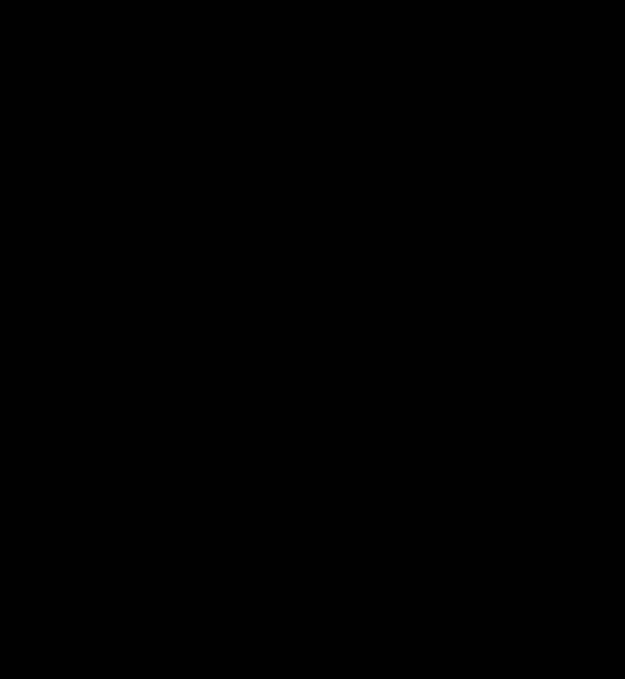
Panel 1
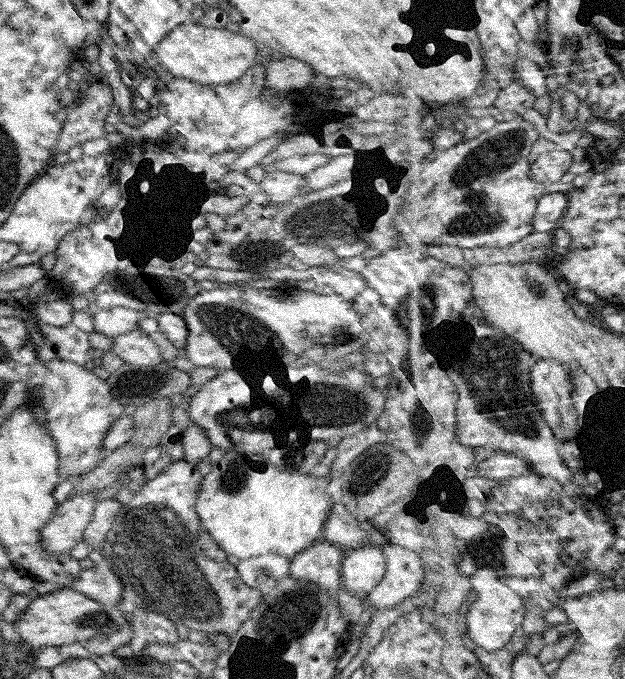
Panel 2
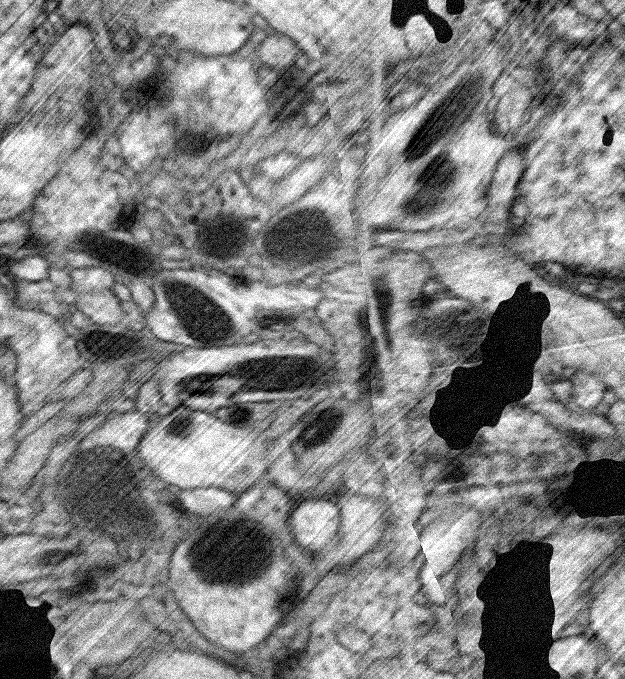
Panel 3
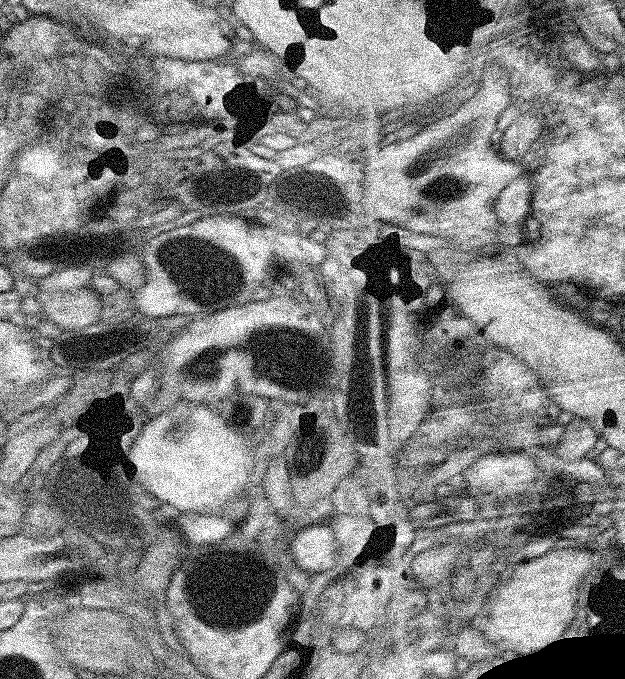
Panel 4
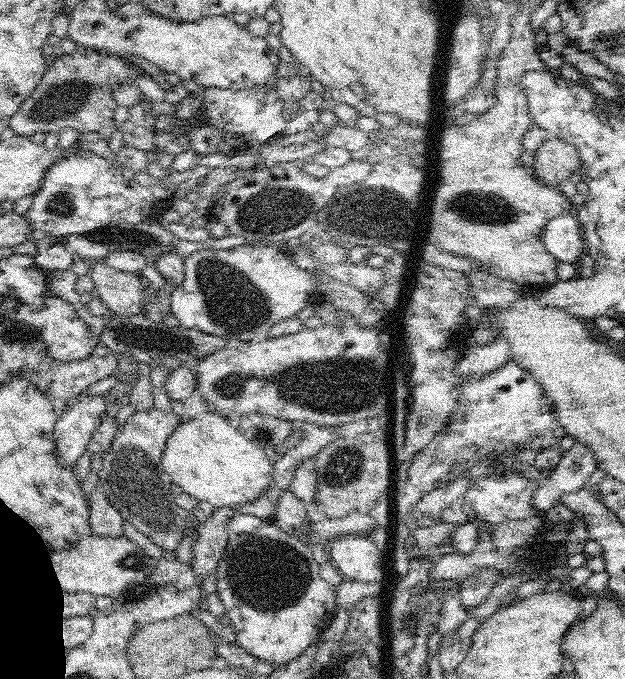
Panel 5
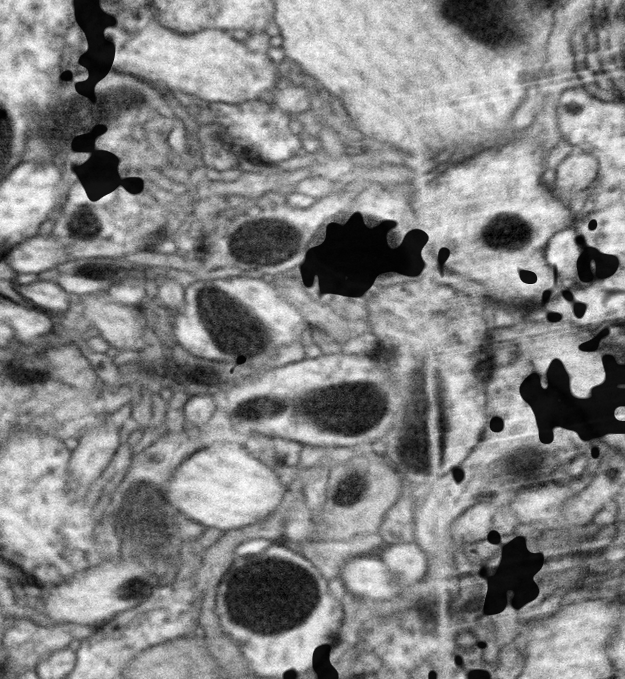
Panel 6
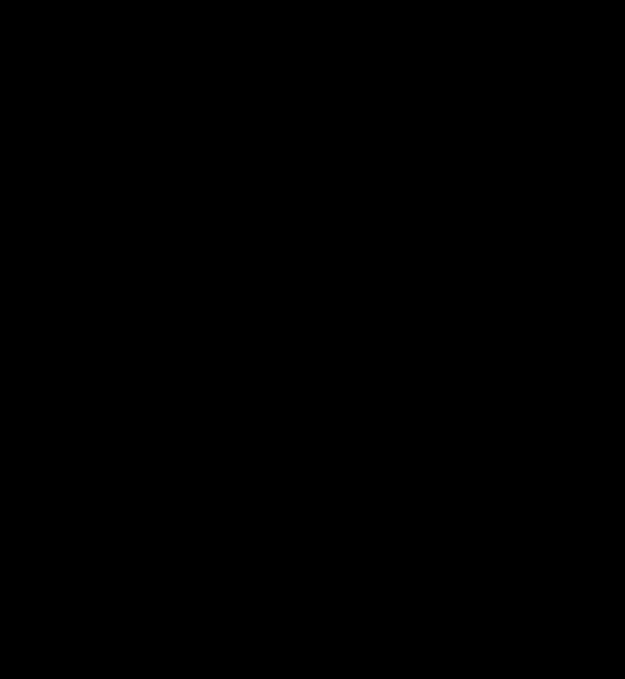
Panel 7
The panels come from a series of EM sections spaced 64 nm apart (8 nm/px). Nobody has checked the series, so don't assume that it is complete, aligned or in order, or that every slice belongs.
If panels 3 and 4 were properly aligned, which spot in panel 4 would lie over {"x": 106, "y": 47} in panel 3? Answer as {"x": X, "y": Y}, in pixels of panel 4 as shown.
{"x": 71, "y": 40}

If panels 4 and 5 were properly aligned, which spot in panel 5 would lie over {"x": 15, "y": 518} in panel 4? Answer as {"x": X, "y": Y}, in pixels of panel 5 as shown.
{"x": 75, "y": 519}

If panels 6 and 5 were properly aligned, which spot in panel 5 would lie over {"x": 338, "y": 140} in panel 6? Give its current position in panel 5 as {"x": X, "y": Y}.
{"x": 354, "y": 116}

